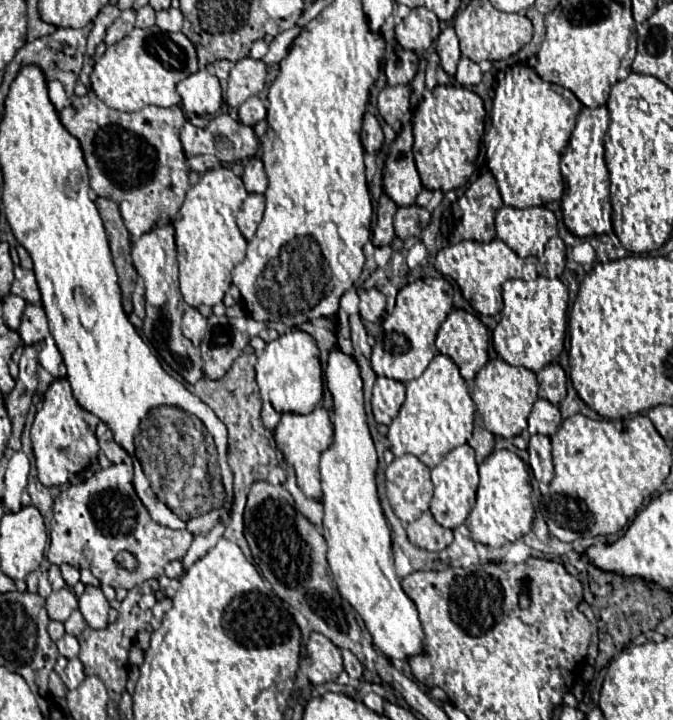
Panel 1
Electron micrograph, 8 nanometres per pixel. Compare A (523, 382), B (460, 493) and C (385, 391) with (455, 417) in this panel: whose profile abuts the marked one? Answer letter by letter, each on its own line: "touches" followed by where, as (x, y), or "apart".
A: touches (471, 398)
B: touches (448, 453)
C: touches (400, 406)

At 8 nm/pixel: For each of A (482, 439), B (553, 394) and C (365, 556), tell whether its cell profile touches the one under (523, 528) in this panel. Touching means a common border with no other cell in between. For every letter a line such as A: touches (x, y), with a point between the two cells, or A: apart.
A: touches (486, 457)
B: apart
C: apart

